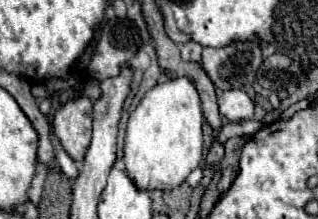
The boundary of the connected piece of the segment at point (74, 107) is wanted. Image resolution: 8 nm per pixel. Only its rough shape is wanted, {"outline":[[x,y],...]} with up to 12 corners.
{"outline":[[67,102],[53,132],[75,162],[91,144],[93,104]]}

